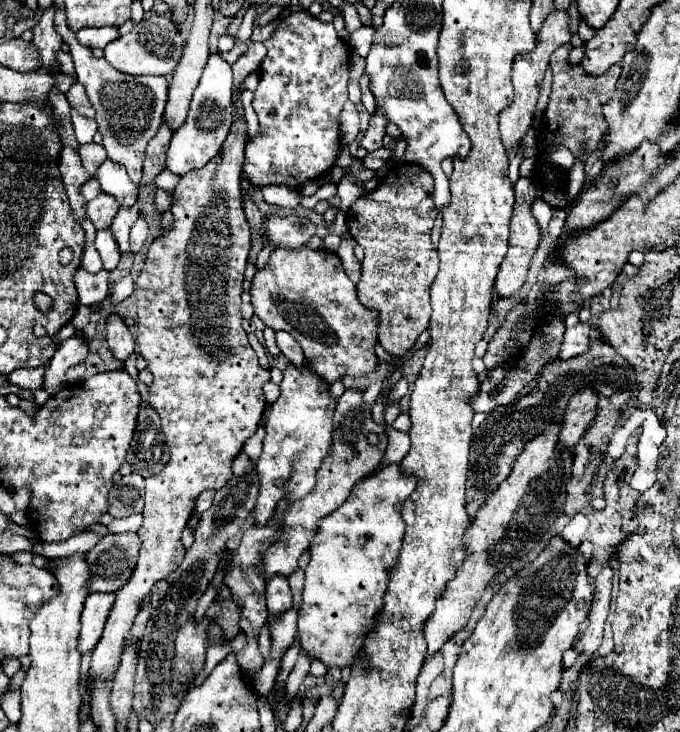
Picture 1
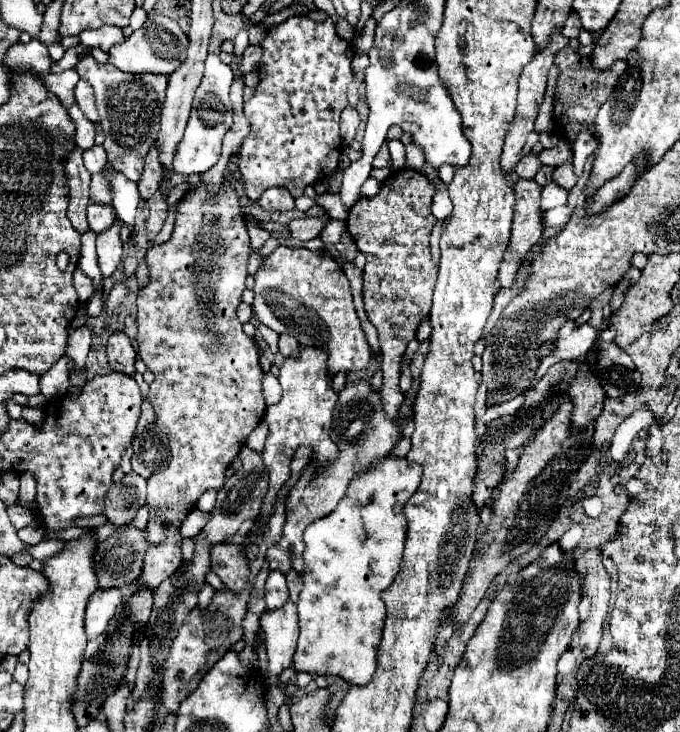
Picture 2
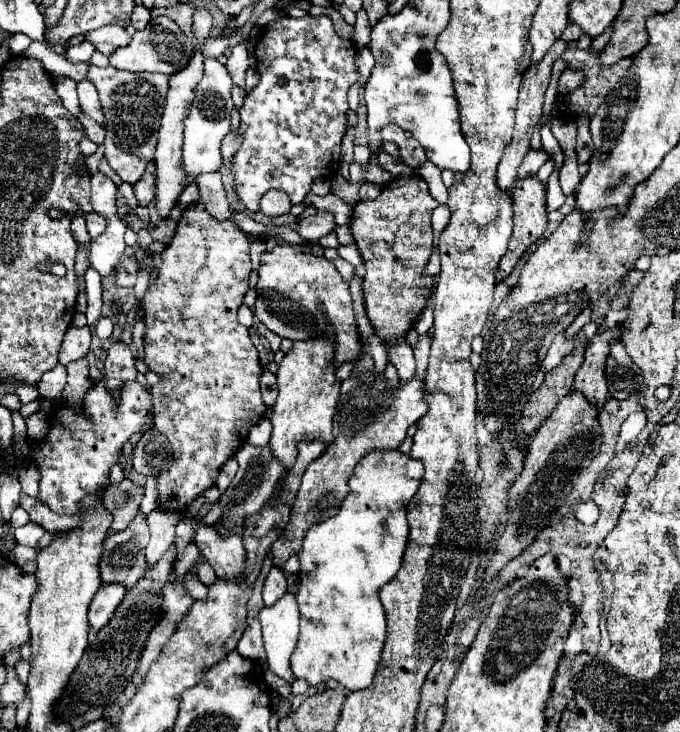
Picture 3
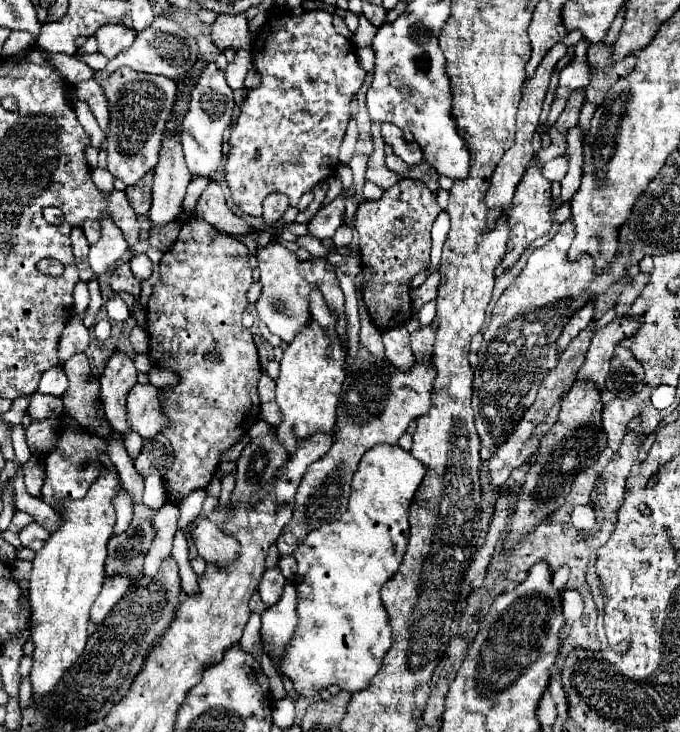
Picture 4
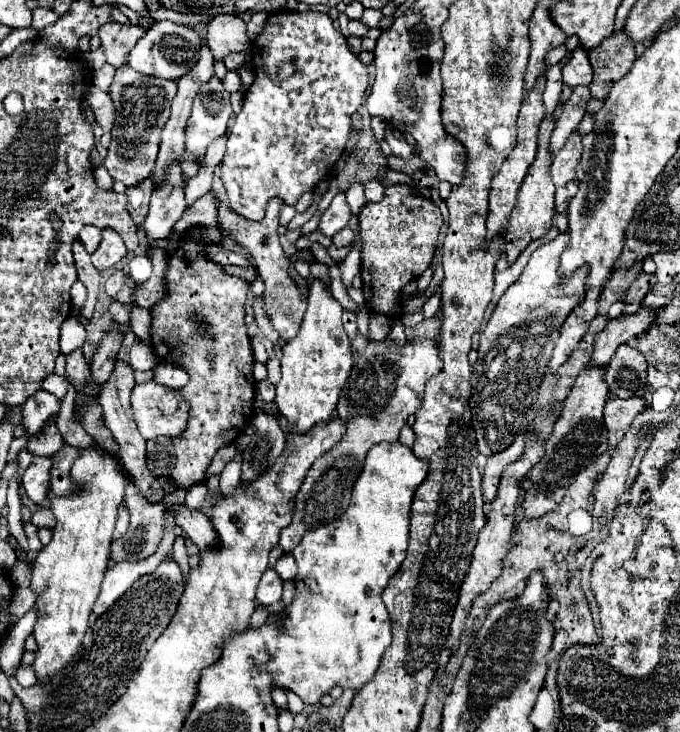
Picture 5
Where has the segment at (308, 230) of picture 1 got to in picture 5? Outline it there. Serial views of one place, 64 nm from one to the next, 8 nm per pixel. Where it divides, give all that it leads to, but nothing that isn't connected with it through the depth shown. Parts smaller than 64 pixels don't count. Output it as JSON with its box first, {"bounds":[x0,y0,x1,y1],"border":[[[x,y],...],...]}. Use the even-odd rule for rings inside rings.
{"bounds":[318,192,352,238],"border":[[[340,192],[340,194],[334,196],[332,204],[330,204],[328,210],[324,212],[318,228],[320,228],[326,236],[332,238],[334,234],[338,234],[340,230],[344,230],[344,228],[348,226],[350,216],[352,216],[352,212],[350,212],[350,206],[348,206],[346,196]]]}

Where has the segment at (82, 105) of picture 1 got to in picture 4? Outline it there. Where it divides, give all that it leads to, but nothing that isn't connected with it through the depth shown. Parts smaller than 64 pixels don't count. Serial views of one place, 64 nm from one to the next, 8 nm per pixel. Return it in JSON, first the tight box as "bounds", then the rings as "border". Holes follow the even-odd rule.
{"bounds":[76,80,110,130],"border":[[[86,80],[86,82],[76,84],[76,96],[78,96],[78,100],[84,100],[90,106],[90,110],[96,116],[100,128],[106,130],[108,122],[110,122],[110,110],[108,110],[104,90],[94,80]]]}

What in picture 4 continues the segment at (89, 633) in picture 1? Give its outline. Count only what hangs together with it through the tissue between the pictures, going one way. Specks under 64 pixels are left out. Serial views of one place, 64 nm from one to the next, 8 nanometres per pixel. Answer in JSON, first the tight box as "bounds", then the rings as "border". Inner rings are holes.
{"bounds":[92,574,134,622],"border":[[[116,574],[116,576],[106,576],[104,584],[102,584],[102,592],[96,598],[96,602],[92,604],[92,622],[102,622],[102,618],[106,618],[106,614],[114,608],[114,604],[124,596],[124,592],[130,588],[134,580],[130,578],[130,574]]]}

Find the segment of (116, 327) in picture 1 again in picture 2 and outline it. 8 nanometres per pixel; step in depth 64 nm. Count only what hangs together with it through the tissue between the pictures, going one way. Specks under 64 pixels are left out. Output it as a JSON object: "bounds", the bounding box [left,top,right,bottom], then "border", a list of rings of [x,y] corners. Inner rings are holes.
{"bounds":[108,332,136,376],"border":[[[114,332],[108,338],[108,362],[110,368],[114,372],[126,374],[126,376],[134,376],[134,360],[136,360],[136,352],[130,344],[130,338],[124,332]]]}

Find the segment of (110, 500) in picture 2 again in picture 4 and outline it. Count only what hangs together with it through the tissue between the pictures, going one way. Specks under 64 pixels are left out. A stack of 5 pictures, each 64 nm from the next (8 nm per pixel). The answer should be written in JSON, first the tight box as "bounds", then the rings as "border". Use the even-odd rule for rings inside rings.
{"bounds":[114,490,132,534],"border":[[[120,490],[120,494],[114,498],[114,508],[116,508],[116,526],[114,534],[122,534],[128,530],[130,520],[132,520],[132,500],[126,490]]]}

